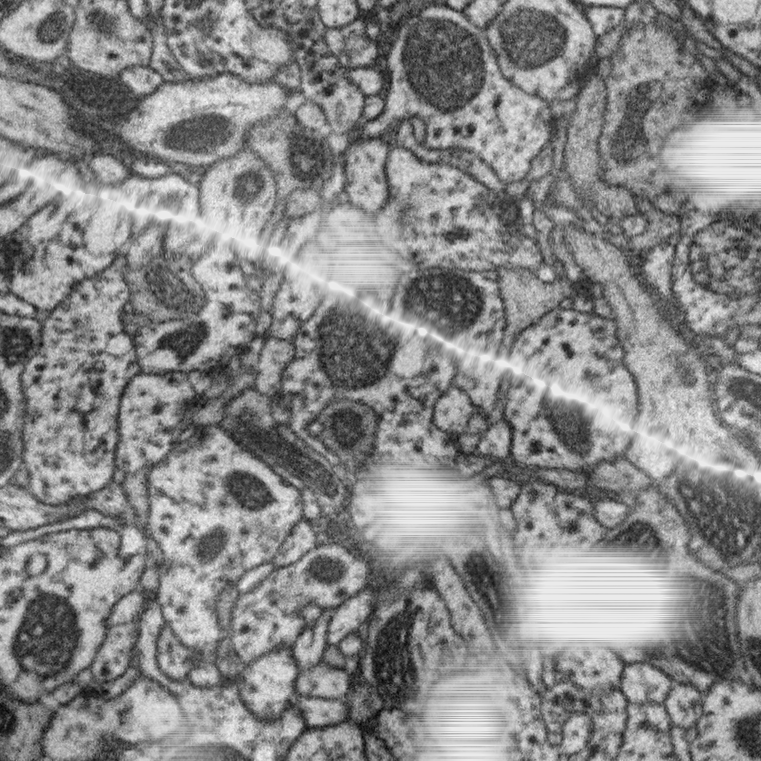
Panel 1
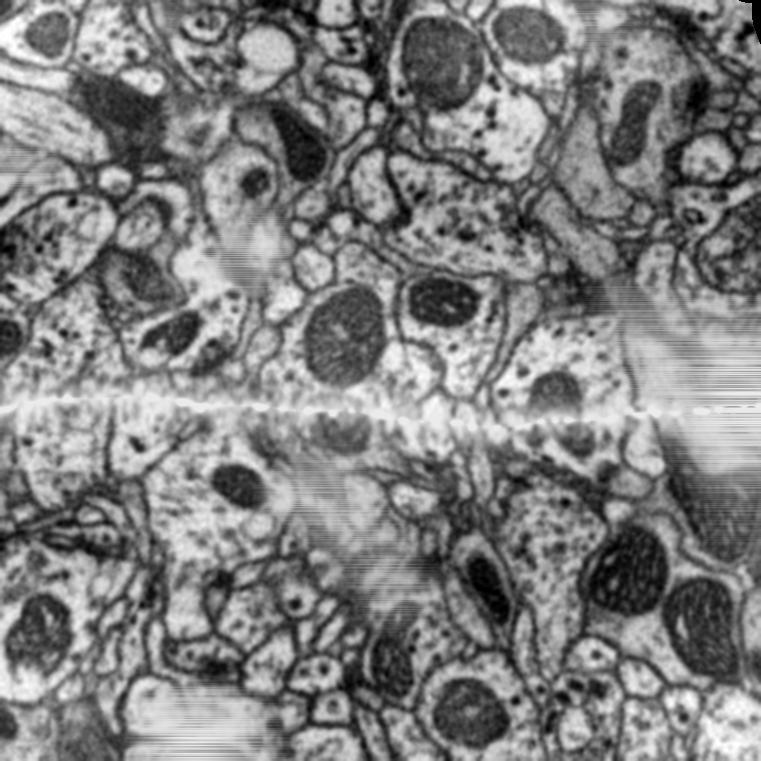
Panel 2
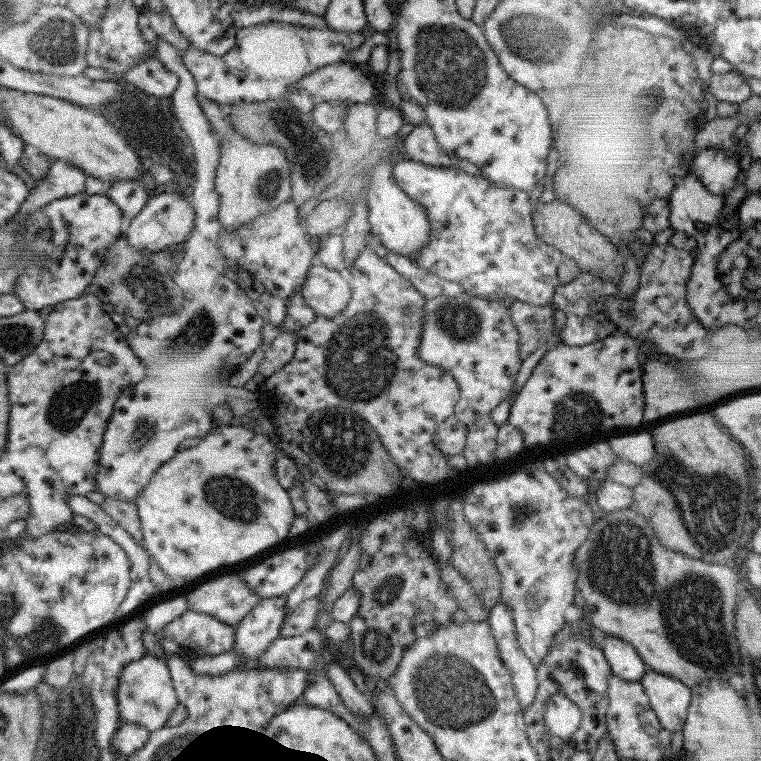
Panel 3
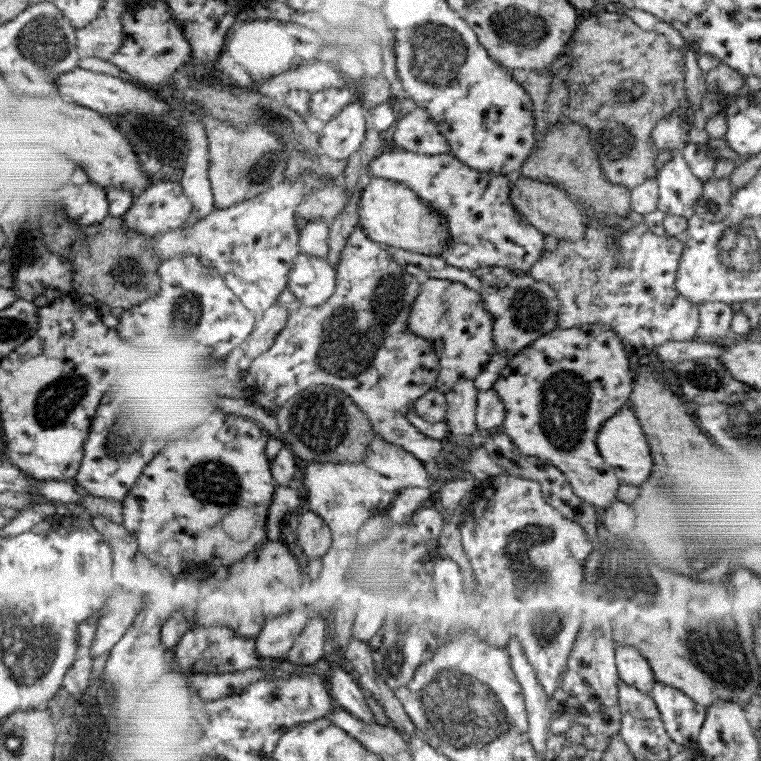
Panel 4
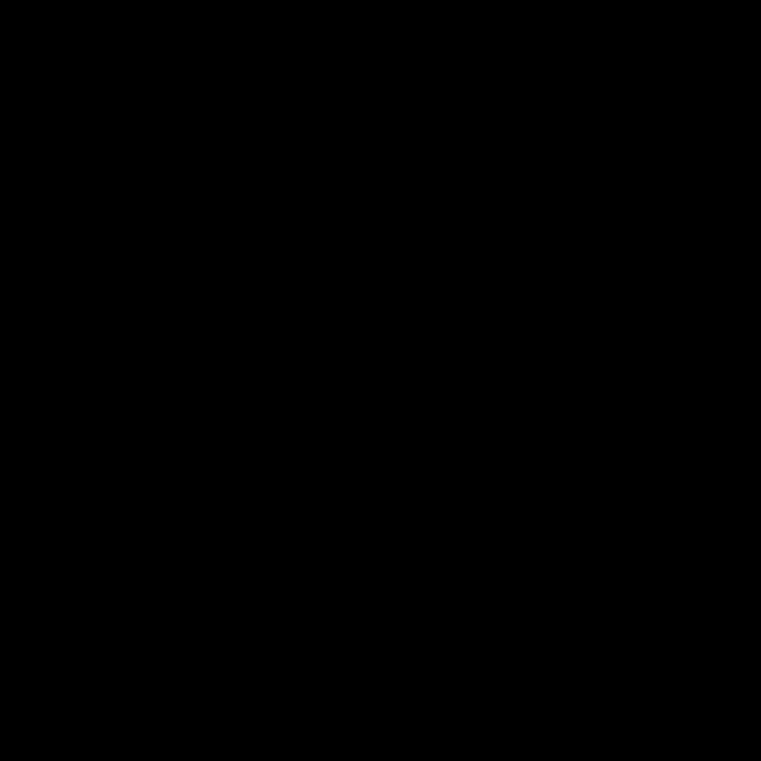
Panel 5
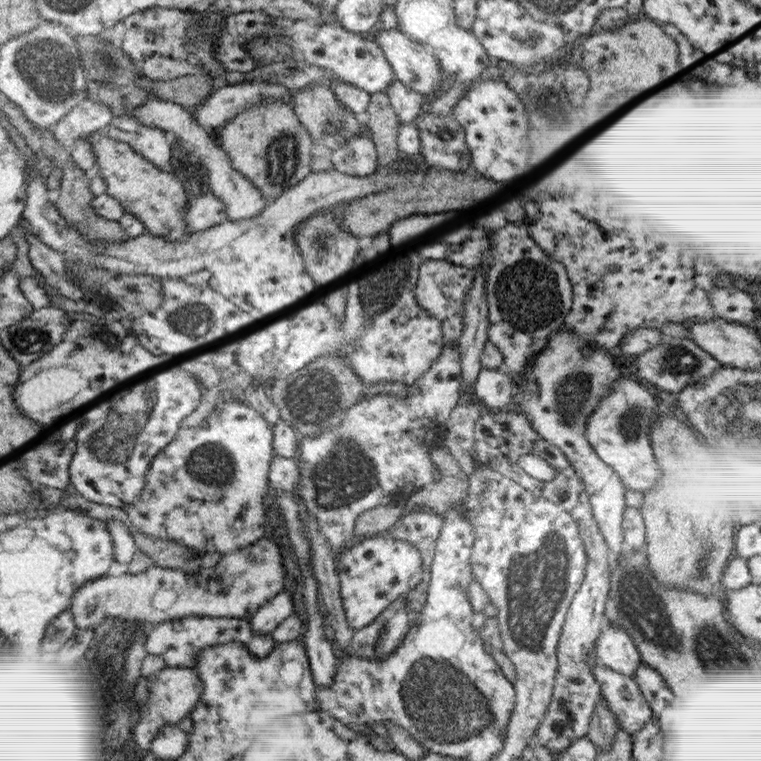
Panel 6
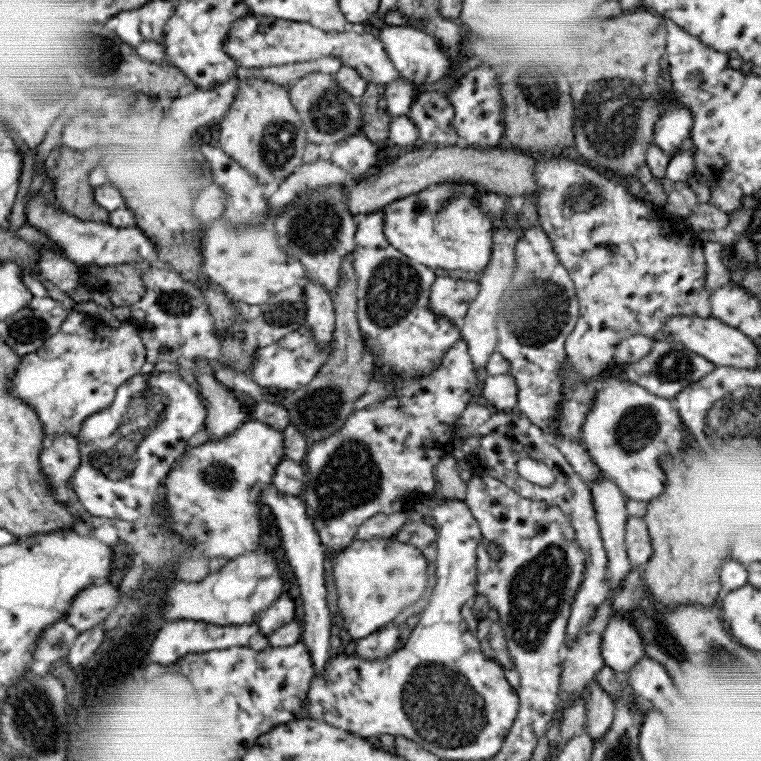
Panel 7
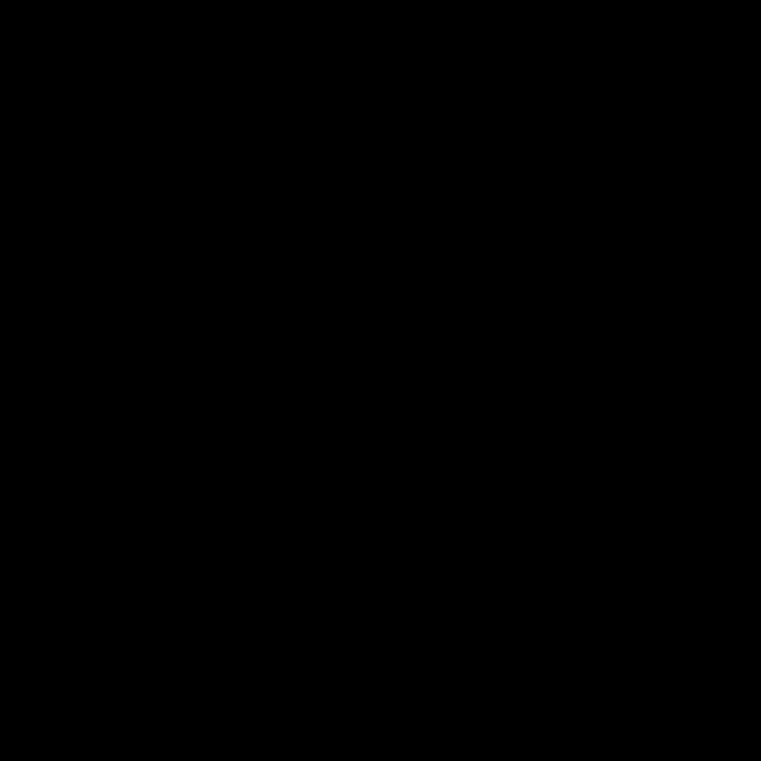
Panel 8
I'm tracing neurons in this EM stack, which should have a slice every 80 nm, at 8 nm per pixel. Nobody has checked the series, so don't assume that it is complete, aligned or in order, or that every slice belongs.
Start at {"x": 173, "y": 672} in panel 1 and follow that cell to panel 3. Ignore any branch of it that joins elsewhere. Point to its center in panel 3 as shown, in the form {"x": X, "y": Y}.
{"x": 196, "y": 635}

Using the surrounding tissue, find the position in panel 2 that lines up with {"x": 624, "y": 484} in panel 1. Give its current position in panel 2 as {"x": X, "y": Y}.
{"x": 624, "y": 481}

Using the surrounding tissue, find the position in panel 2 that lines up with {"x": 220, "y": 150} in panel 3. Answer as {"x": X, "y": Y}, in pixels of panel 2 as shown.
{"x": 210, "y": 144}

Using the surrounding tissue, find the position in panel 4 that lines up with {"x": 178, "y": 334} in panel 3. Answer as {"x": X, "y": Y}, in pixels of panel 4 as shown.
{"x": 166, "y": 324}

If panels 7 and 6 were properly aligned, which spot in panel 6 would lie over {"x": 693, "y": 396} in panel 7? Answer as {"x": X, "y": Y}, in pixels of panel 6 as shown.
{"x": 689, "y": 388}

